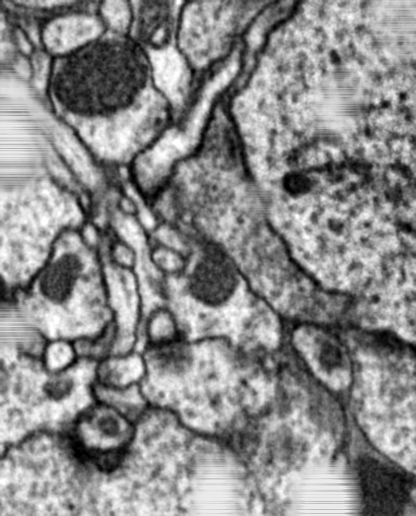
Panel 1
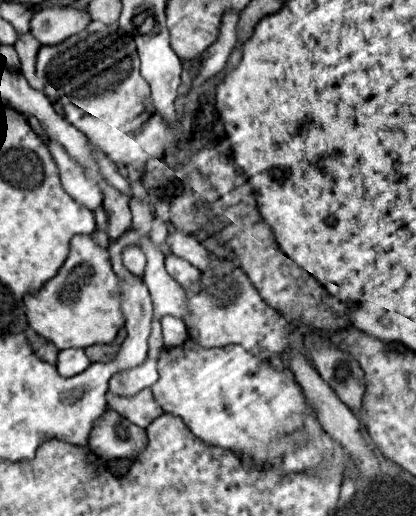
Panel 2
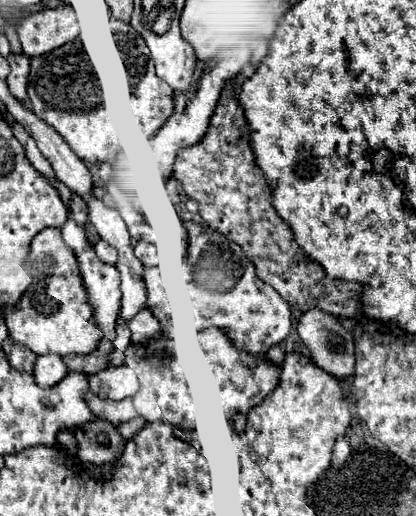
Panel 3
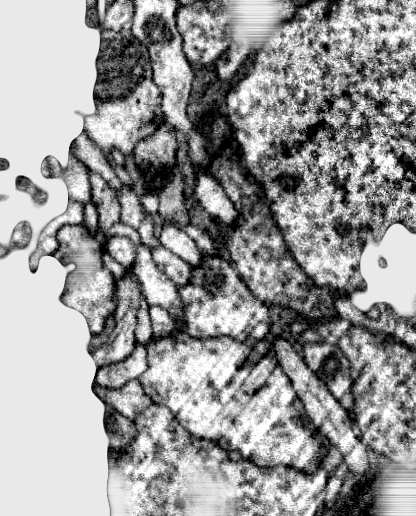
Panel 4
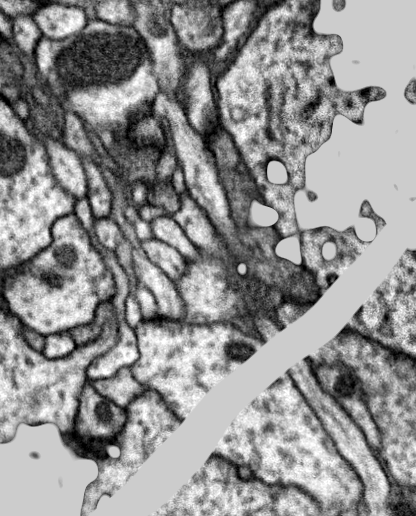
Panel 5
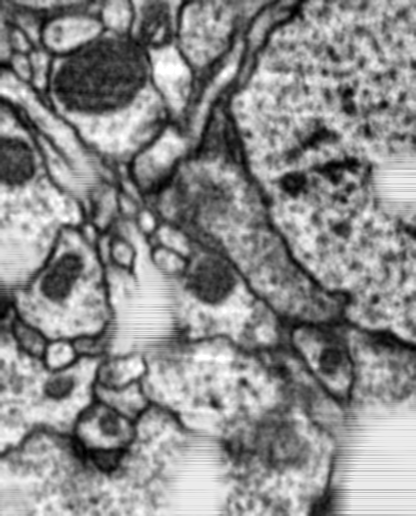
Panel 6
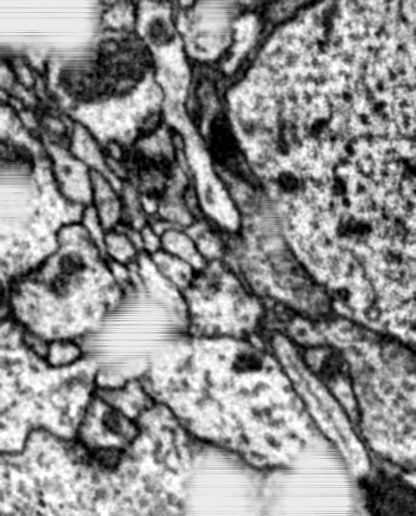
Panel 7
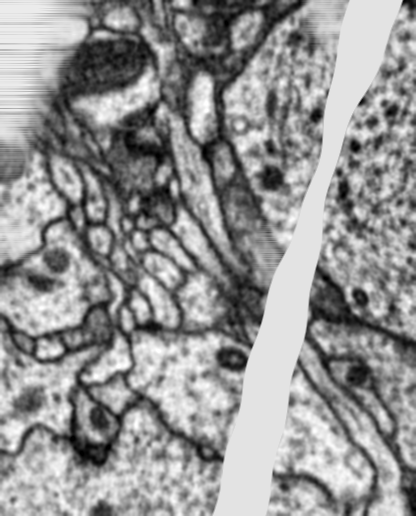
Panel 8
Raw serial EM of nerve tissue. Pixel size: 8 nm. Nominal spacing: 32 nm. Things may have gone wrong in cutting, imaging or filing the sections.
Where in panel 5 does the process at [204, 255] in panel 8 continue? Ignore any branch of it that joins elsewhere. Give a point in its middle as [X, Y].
[199, 229]

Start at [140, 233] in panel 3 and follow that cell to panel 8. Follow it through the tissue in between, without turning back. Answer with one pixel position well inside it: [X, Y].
[162, 240]

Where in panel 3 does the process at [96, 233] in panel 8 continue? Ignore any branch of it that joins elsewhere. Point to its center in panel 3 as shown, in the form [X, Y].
[108, 255]

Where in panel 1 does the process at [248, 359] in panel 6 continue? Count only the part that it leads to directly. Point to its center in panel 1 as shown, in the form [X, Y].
[213, 393]

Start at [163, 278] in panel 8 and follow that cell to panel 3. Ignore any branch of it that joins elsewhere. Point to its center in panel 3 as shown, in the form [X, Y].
[151, 255]

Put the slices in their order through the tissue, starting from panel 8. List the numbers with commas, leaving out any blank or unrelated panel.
8, 5, 7, 4, 2, 6, 1, 3

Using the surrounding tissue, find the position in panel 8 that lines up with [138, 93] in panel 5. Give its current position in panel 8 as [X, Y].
[140, 100]

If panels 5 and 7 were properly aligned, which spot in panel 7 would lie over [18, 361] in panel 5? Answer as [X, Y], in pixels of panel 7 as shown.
[22, 366]

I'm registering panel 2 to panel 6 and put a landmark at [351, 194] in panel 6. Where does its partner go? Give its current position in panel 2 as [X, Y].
[339, 186]

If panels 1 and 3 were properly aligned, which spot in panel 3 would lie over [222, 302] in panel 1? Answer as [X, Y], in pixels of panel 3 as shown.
[228, 290]

